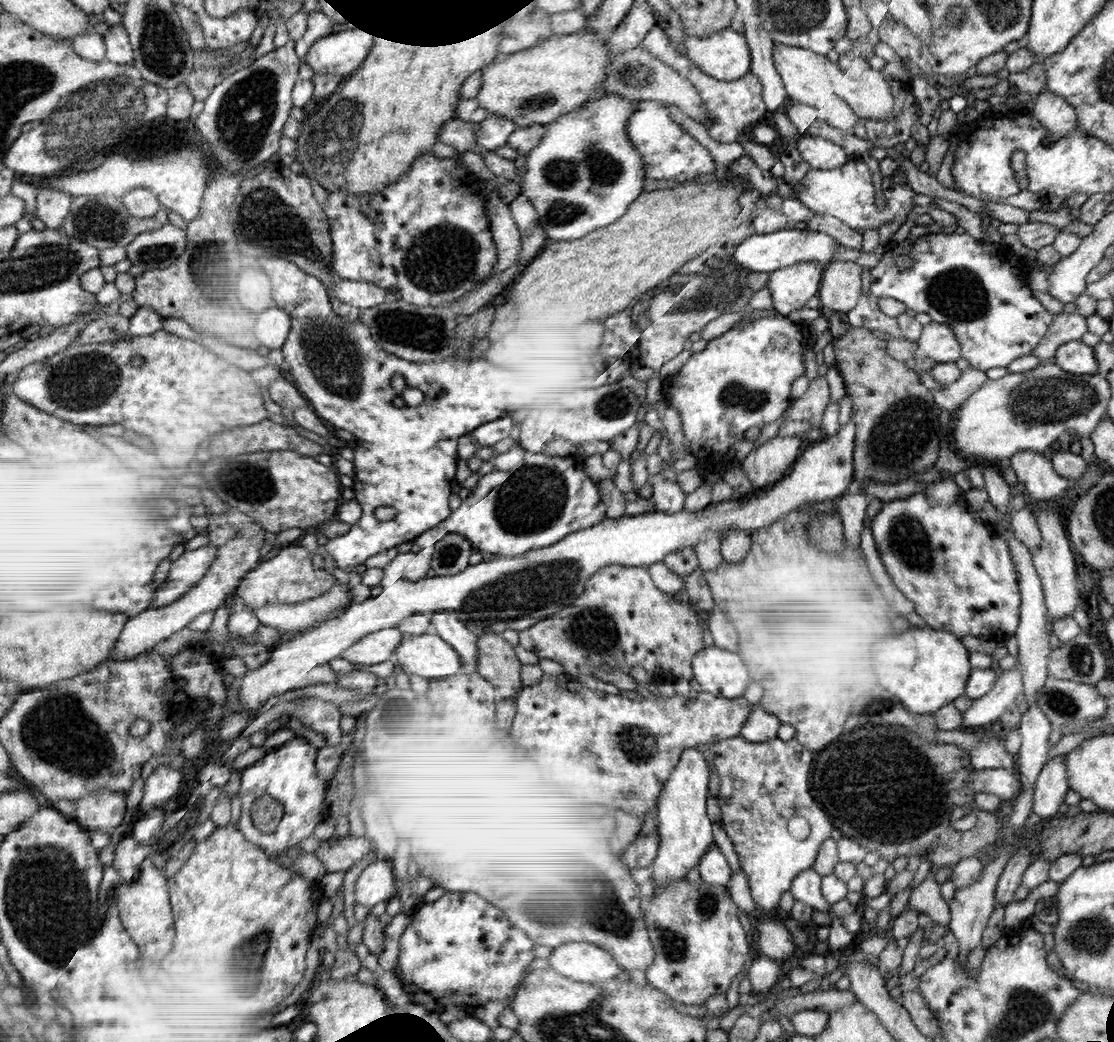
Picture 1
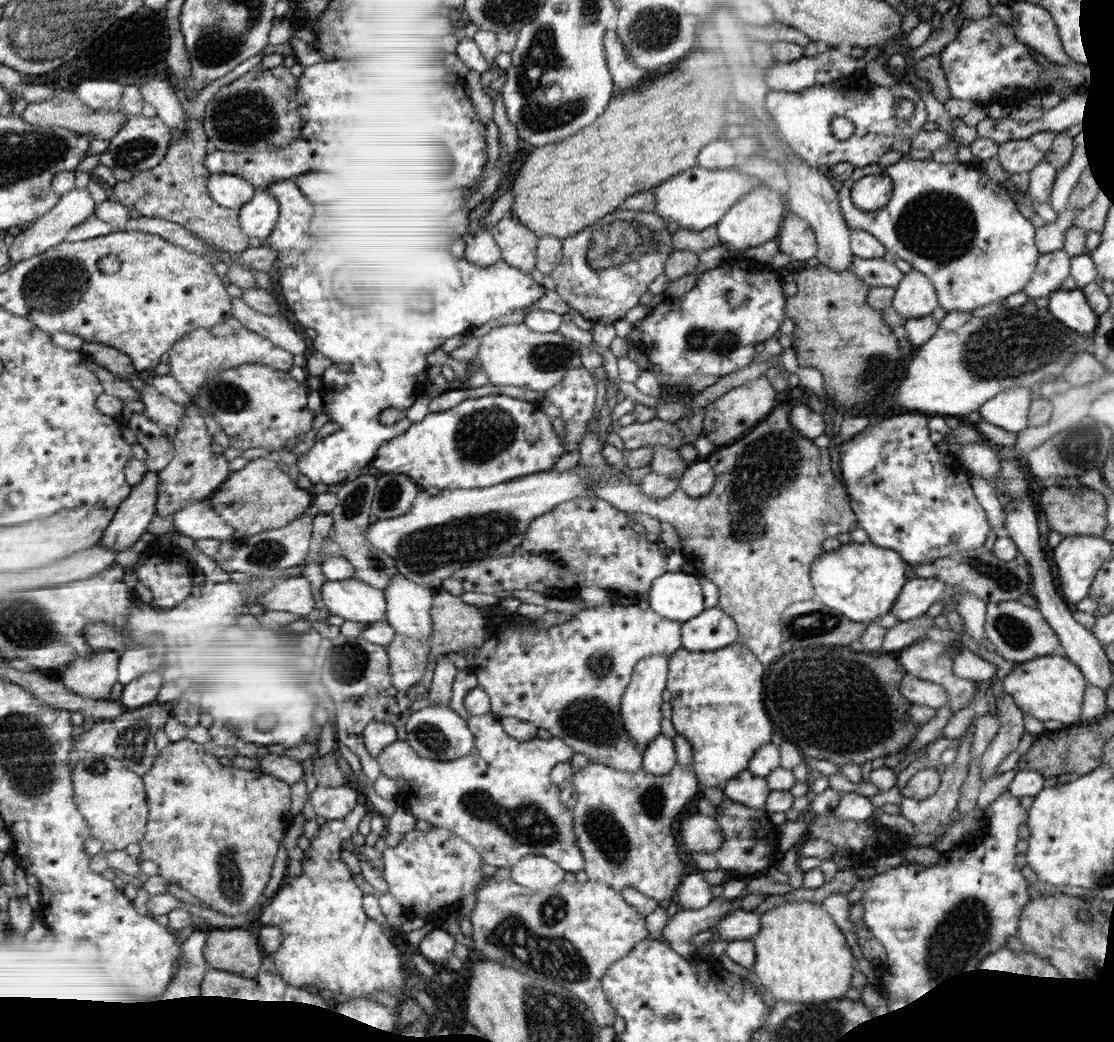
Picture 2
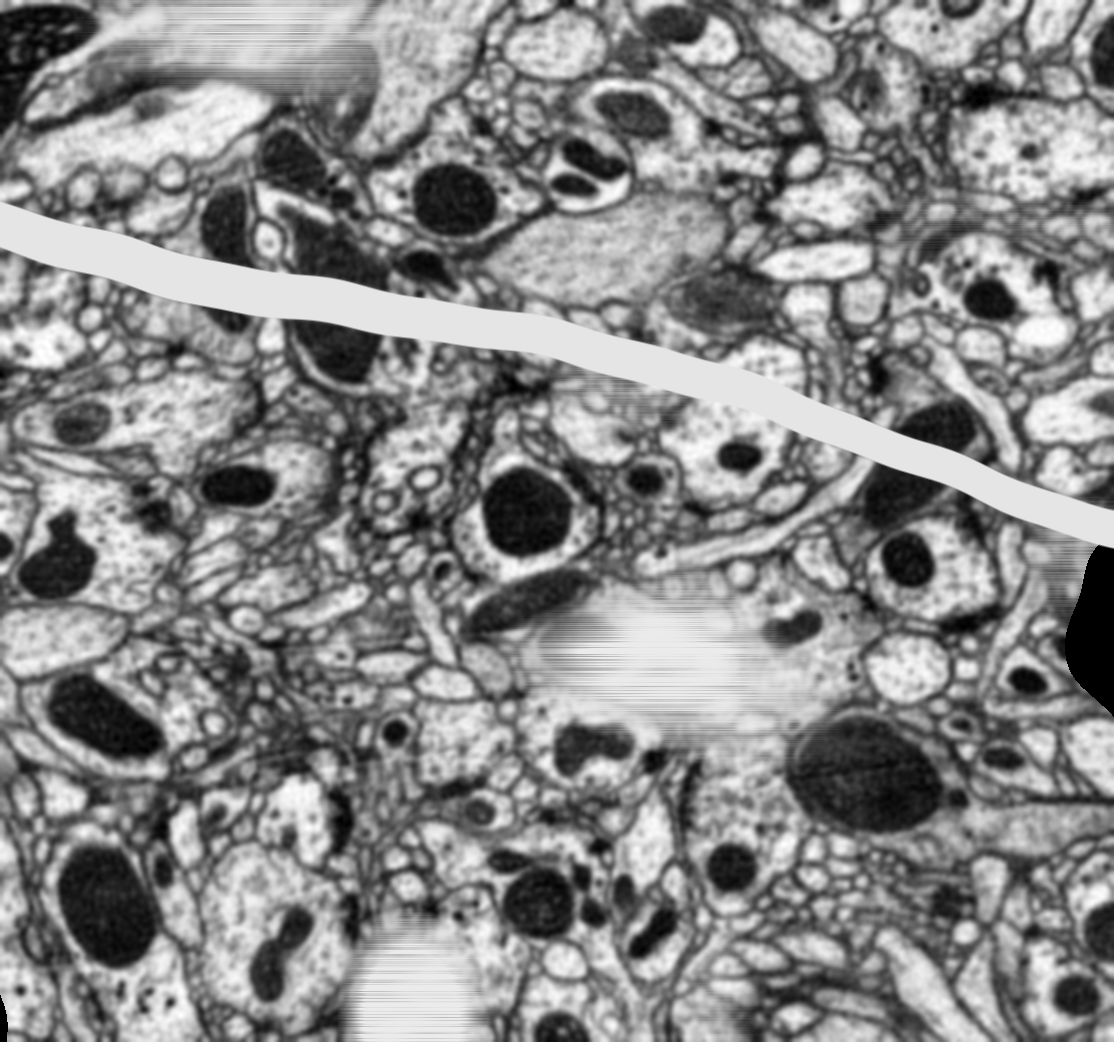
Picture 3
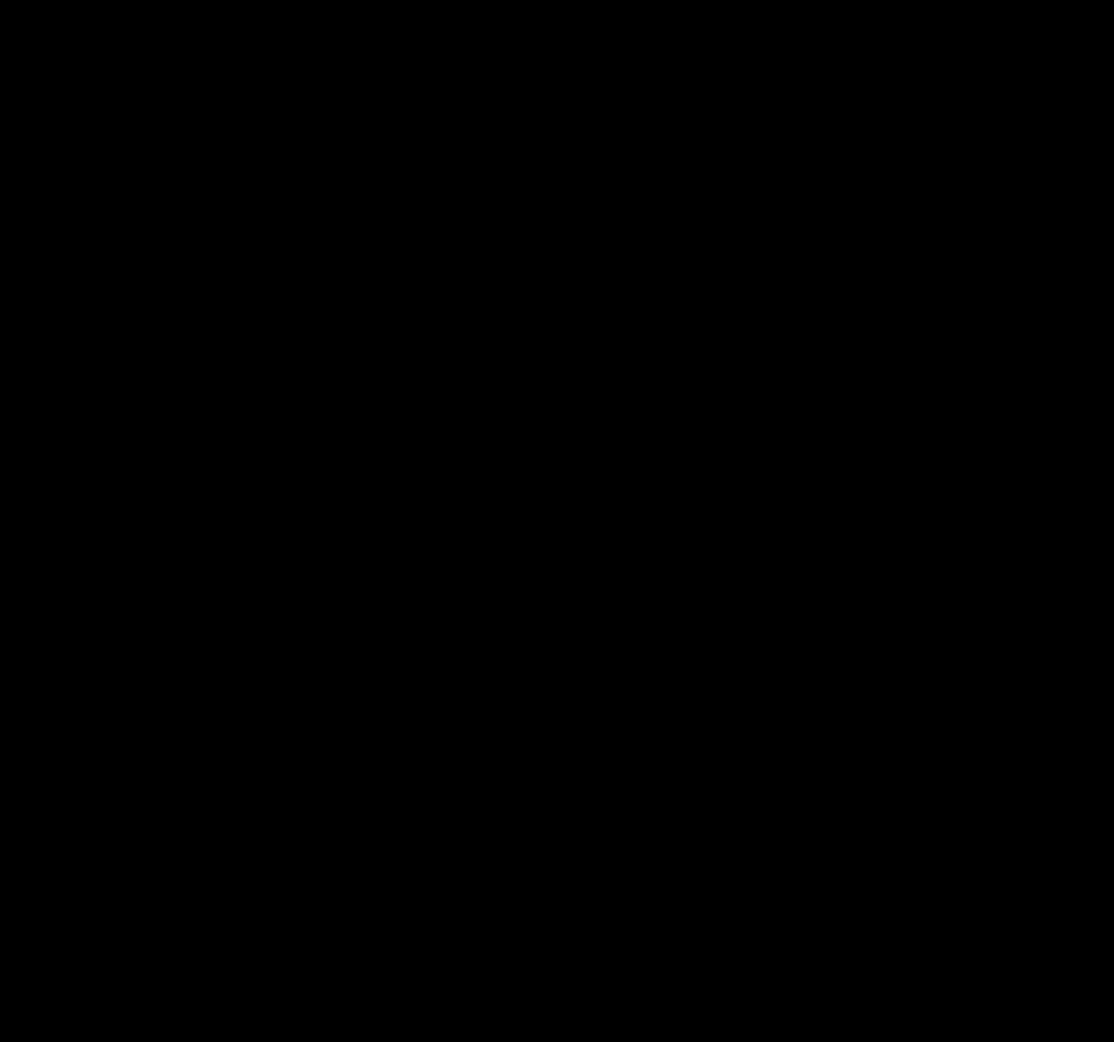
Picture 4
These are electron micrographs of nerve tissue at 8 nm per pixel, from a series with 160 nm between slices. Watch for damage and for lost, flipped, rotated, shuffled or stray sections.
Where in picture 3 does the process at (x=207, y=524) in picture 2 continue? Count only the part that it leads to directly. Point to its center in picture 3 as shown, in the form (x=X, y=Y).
(x=325, y=608)

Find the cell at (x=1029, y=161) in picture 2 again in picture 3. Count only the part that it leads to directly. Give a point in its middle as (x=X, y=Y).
(x=1065, y=228)

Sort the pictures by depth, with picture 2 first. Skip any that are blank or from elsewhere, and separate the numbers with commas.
2, 1, 3

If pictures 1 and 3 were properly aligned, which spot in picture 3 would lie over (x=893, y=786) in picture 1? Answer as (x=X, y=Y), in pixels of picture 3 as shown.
(x=878, y=775)

